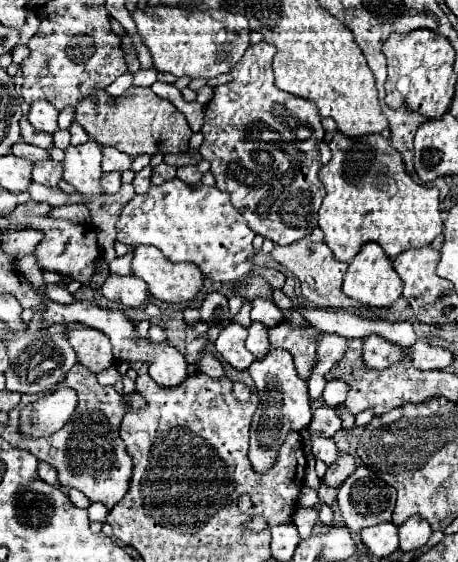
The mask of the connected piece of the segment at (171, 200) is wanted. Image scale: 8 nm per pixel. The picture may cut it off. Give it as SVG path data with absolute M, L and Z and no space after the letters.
M173 179L169 183L163 183L159 187L151 187L147 195L137 195L133 201L129 201L123 207L123 213L119 215L117 221L117 241L125 243L129 247L137 245L153 245L165 253L167 259L173 263L183 263L191 261L195 263L205 277L213 281L239 281L245 277L251 267L253 267L253 255L255 249L251 245L255 233L249 229L245 223L245 217L231 205L229 195L219 191L217 187L207 187L207 185L187 185L181 179Z

